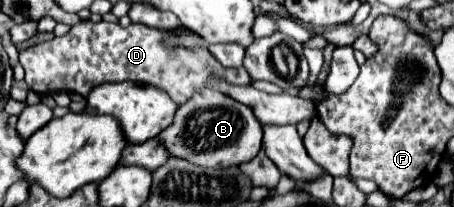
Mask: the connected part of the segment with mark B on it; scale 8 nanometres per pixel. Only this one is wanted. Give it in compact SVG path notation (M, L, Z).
M203 90L195 92L189 102L177 108L173 124L161 132L159 142L171 156L183 158L195 166L229 168L253 160L261 148L261 138L261 124L245 104L221 92Z

